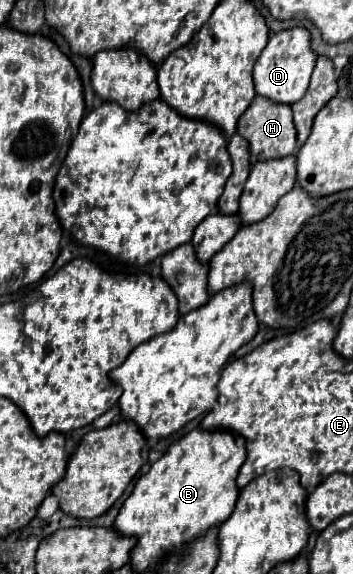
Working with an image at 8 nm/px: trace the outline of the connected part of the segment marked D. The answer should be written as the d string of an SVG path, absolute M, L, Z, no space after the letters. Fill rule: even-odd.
M301 27L279 31L269 39L269 43L261 51L261 55L253 67L255 91L257 91L257 95L261 95L273 103L293 105L307 93L307 85L309 85L313 67L315 67L315 53L309 47L309 31L301 29Z

